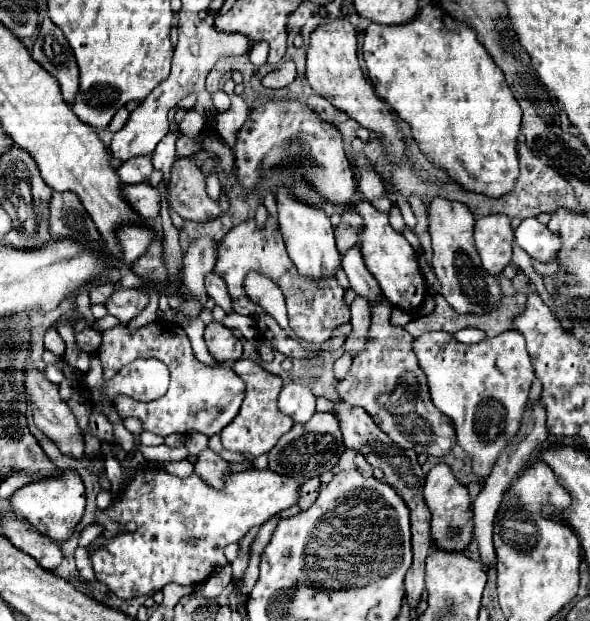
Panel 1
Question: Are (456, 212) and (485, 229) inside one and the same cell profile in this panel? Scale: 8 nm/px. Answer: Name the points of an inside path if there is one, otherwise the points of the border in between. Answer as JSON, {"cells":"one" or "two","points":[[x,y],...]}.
{"cells":"two","points":[[475,220],[473,238],[475,241],[475,246],[478,255],[481,259],[482,267],[490,275],[498,277]]}

